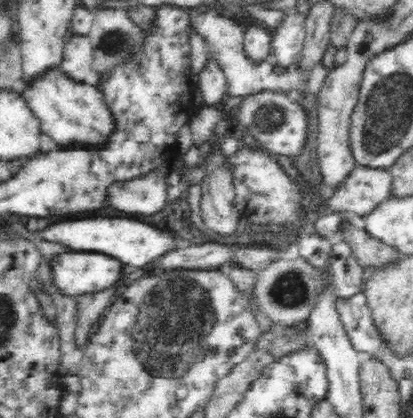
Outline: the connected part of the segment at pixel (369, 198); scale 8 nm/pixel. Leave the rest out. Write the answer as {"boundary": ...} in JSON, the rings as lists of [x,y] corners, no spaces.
{"boundary":[[[358,164],[333,189],[327,207],[341,213],[347,211],[358,216],[371,213],[381,202],[391,197],[391,176],[385,170],[373,170]]]}

